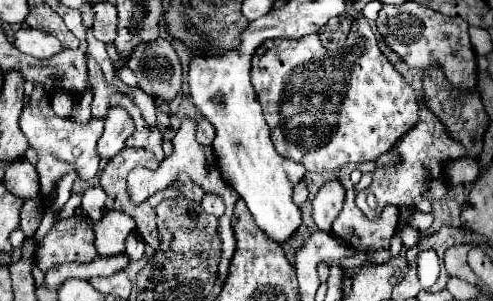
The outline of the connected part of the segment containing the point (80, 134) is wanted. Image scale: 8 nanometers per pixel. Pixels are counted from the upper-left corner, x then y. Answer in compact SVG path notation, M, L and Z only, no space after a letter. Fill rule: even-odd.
M35 84L35 92L29 98L29 106L21 114L21 130L27 136L29 144L39 152L37 172L41 178L39 198L47 204L55 198L55 184L69 172L77 172L81 180L93 180L99 170L99 156L95 144L103 132L103 120L91 118L87 124L79 124L73 118L61 118L49 106L49 94L41 84ZM93 130L93 132L89 132Z

